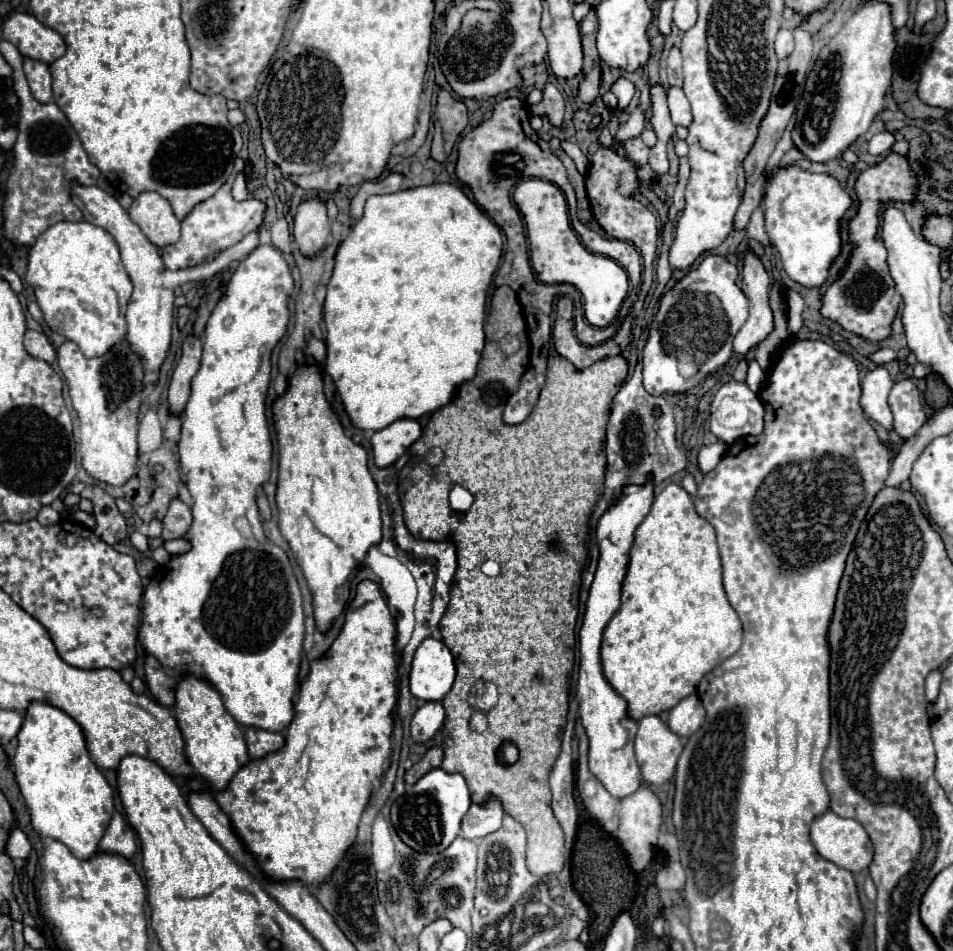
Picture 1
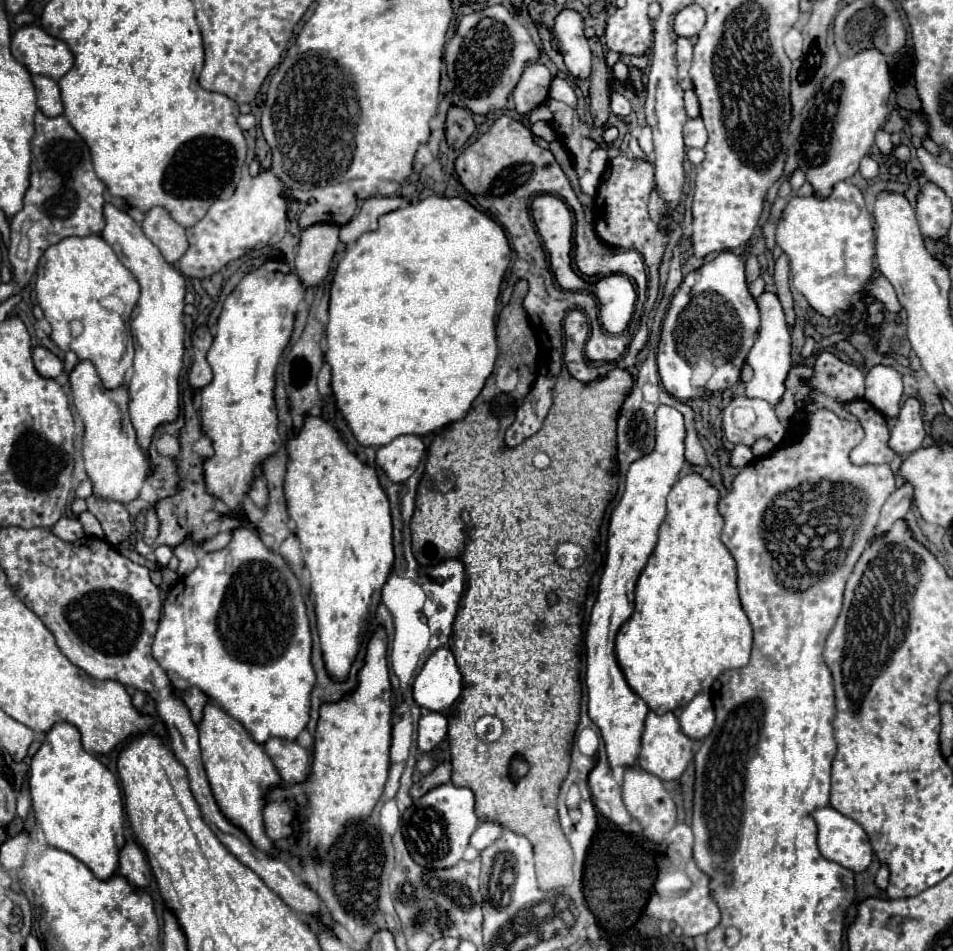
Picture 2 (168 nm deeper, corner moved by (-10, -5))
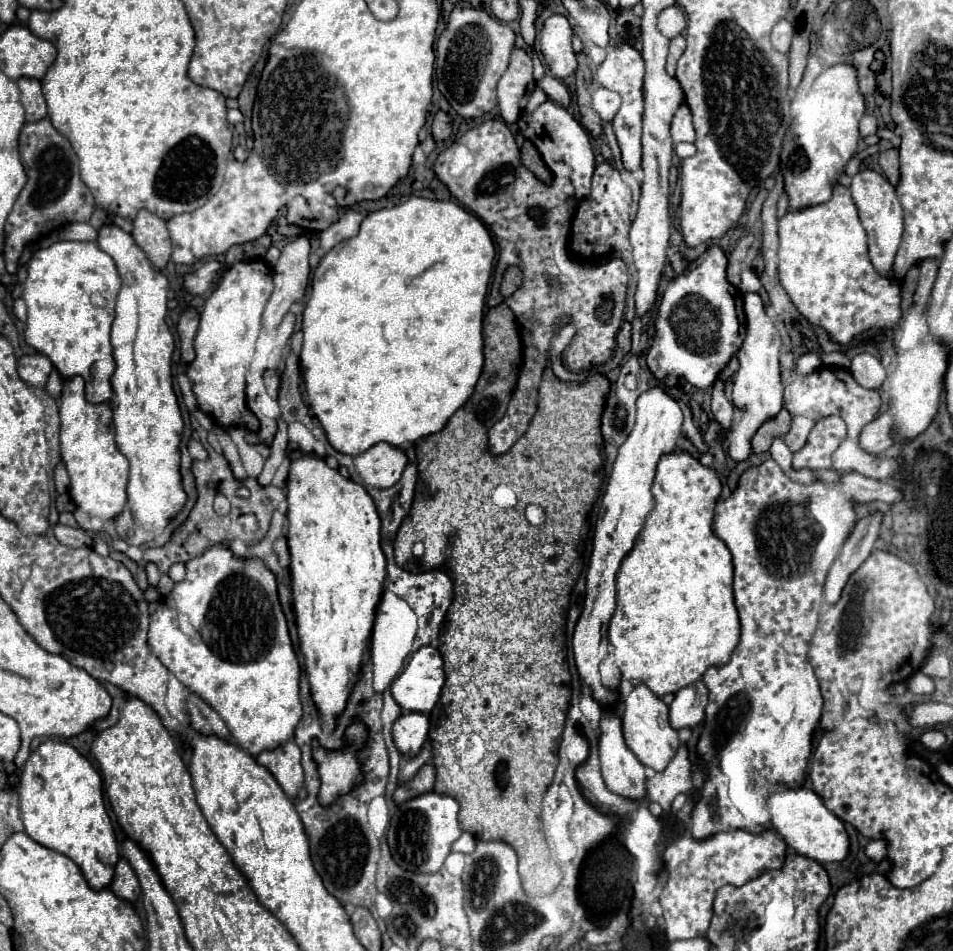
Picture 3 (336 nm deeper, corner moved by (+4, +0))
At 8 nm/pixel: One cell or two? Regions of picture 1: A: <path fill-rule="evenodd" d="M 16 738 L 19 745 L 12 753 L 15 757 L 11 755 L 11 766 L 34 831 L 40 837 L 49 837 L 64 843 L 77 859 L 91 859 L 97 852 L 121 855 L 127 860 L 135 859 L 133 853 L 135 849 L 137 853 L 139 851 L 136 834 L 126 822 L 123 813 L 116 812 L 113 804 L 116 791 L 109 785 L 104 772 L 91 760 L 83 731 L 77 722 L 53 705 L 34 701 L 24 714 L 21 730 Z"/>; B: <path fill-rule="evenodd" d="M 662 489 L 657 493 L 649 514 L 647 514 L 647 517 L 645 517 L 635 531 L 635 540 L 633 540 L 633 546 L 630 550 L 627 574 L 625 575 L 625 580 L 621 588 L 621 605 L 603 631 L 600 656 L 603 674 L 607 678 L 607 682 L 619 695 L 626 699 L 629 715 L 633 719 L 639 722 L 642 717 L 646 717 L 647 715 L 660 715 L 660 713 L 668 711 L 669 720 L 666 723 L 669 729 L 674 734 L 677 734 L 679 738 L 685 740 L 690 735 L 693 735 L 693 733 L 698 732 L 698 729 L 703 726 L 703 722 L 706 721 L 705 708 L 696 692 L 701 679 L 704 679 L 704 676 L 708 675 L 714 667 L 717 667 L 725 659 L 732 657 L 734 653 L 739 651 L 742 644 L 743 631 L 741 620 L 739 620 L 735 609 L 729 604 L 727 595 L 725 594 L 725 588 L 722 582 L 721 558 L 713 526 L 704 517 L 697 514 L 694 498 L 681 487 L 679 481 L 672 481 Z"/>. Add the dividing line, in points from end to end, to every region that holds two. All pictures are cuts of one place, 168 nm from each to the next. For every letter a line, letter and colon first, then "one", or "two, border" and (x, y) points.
A: two, border (115, 811), (98, 843), (99, 851)
B: two, border (696, 693), (692, 692), (685, 696), (667, 710)

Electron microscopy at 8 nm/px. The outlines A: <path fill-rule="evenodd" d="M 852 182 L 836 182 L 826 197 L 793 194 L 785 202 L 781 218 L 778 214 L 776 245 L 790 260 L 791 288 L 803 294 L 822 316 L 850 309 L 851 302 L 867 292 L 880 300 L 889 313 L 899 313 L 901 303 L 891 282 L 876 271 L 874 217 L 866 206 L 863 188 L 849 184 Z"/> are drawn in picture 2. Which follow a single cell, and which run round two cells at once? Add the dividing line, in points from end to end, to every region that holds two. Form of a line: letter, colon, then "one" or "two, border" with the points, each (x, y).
A: one

